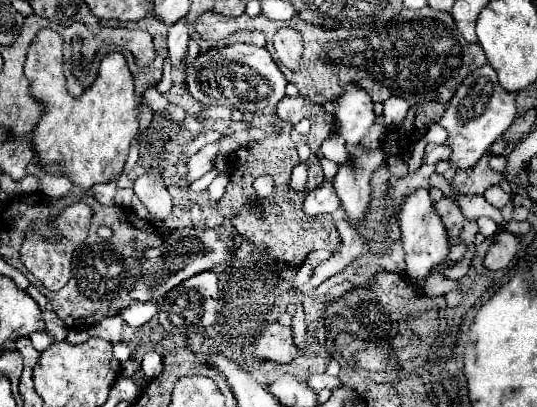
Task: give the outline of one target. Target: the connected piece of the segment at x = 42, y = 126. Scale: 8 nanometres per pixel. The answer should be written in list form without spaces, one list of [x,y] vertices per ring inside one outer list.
[[[41,28],[29,46],[27,62],[25,62],[25,76],[31,82],[31,92],[39,100],[45,102],[45,116],[37,122],[37,128],[33,130],[33,148],[39,156],[39,160],[57,160],[59,164],[65,164],[65,176],[69,176],[77,186],[83,190],[89,190],[93,184],[115,180],[129,154],[131,140],[135,138],[139,130],[139,100],[135,96],[135,84],[133,76],[127,68],[125,56],[119,52],[109,52],[101,58],[97,78],[93,84],[83,90],[81,96],[71,96],[67,92],[67,80],[63,74],[63,36],[55,30]]]

